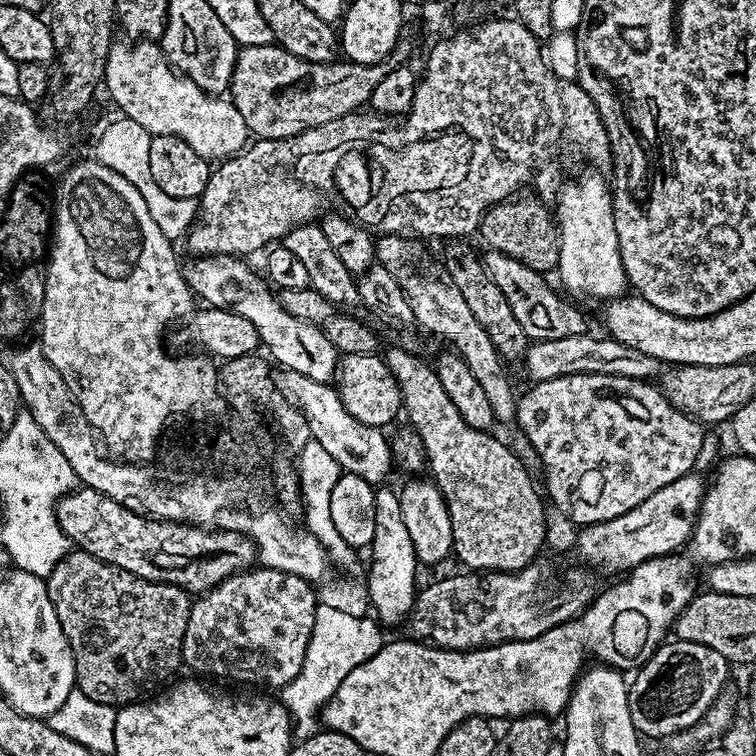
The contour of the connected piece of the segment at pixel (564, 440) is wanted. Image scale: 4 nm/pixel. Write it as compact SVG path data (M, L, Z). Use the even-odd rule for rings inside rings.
M580 373L570 374L566 377L551 378L550 381L533 383L532 389L525 396L521 395L516 401L516 418L515 423L520 424L519 431L526 439L532 443L532 449L535 450L538 457L539 467L544 467L544 476L548 479L547 497L556 503L556 508L564 516L569 516L576 523L576 526L587 526L606 522L610 518L618 518L626 514L626 510L634 510L638 502L646 502L654 490L662 490L662 486L670 486L678 478L689 475L696 464L696 459L702 456L702 440L706 433L705 425L688 416L682 410L678 410L664 396L659 387L647 379L636 379L634 377L611 376L604 373Z

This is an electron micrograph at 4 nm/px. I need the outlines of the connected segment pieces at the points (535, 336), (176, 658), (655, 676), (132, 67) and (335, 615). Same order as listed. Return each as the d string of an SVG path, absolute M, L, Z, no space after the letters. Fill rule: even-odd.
M488 250L483 253L485 270L489 278L506 296L514 317L521 323L522 330L528 335L529 341L567 338L571 335L586 335L590 332L588 320L568 300L563 300L550 285L547 284L545 273L530 270L521 260L507 256L505 252Z
M79 550L67 552L52 567L46 583L50 602L54 604L54 614L58 614L58 622L62 622L62 634L66 634L66 642L72 651L76 688L86 694L86 698L113 706L131 704L159 689L165 683L163 680L176 667L181 667L180 651L193 601L185 588L135 576Z
M675 638L661 644L630 680L628 705L637 732L644 738L667 738L697 724L725 691L728 671L728 660L710 646Z
M113 43L102 84L127 119L138 122L152 137L182 138L209 162L223 162L244 151L250 133L231 99L203 92L190 78L179 75L164 57L159 43L123 43Z
M317 605L314 630L308 640L302 670L280 690L281 703L293 720L297 737L310 736L317 731L319 714L337 692L342 680L350 674L350 670L364 664L384 647L386 642L379 627L381 625L373 617L355 618L331 606Z

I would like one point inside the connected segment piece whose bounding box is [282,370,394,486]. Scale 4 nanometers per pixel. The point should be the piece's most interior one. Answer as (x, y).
(363, 450)

